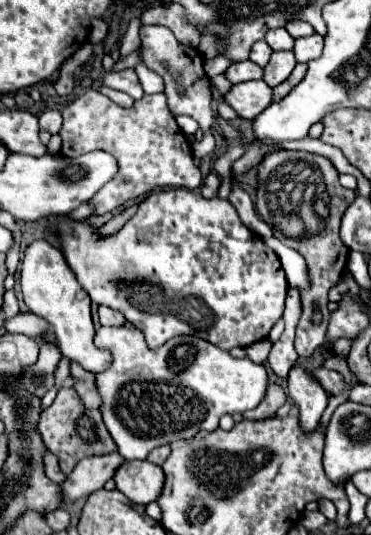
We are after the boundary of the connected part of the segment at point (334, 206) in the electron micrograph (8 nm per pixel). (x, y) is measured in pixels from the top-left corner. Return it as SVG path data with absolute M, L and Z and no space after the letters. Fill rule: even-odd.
M277 150L273 154L267 154L257 170L257 212L261 218L271 226L273 236L281 240L287 248L297 250L305 262L309 272L309 288L299 290L301 294L301 318L297 326L297 338L295 338L295 350L301 358L311 356L319 346L327 342L327 322L331 316L329 304L329 290L337 286L341 272L347 264L345 256L345 244L339 238L339 222L343 212L349 208L349 204L355 200L355 192L347 190L339 184L339 172L333 166L331 160L309 154L309 152L289 152L289 150ZM285 186L303 186L301 200L295 200L295 196ZM313 304L319 304L323 308L323 322L319 326L311 326L311 314Z

